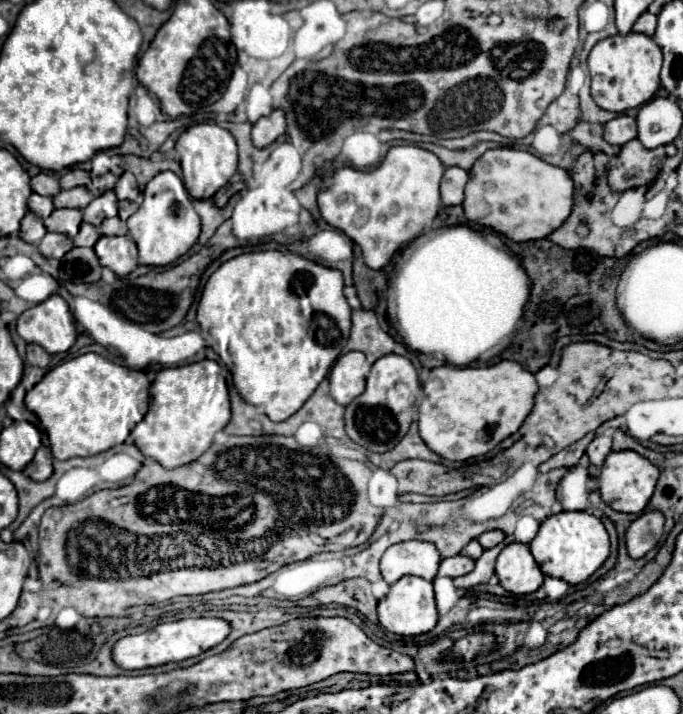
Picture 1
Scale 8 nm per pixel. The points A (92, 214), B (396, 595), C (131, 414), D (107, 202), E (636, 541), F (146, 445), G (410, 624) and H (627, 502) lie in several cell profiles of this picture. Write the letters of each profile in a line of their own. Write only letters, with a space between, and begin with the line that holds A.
A D
B G
C
E
F
H

